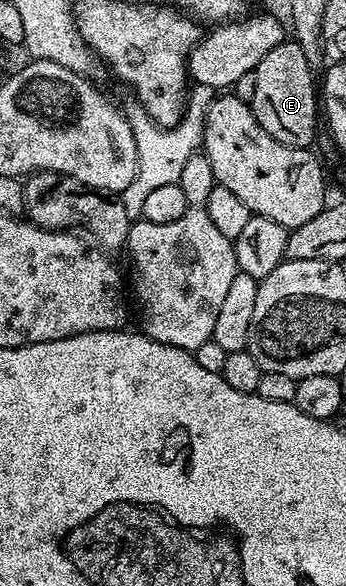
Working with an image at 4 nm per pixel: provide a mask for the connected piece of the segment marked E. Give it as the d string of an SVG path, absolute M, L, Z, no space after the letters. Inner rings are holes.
M283 40L276 48L272 48L272 52L268 52L268 56L264 56L264 60L260 60L254 70L256 92L252 92L250 110L256 116L260 128L264 128L268 136L280 140L280 144L313 147L314 137L318 134L318 122L320 126L320 90L316 85L316 78L314 82L314 74L315 67L308 64L308 59L304 57L304 48L300 48L300 44L293 40Z

